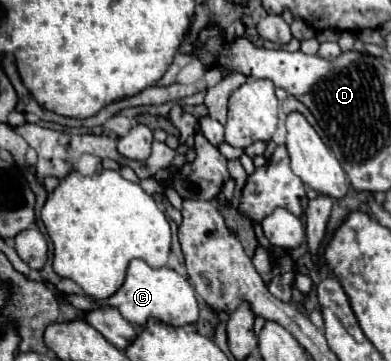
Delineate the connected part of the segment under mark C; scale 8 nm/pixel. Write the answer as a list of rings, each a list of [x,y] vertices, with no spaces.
[[[142,260],[130,262],[124,284],[120,286],[120,290],[114,296],[106,298],[104,302],[88,298],[88,296],[76,296],[76,294],[66,296],[64,302],[72,304],[74,308],[78,308],[82,312],[90,312],[100,306],[112,306],[134,326],[144,326],[150,318],[156,318],[170,326],[186,326],[186,324],[194,324],[198,320],[198,302],[196,302],[196,292],[194,292],[194,286],[190,284],[190,280],[168,268],[150,268]]]

